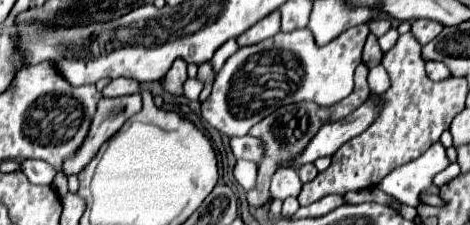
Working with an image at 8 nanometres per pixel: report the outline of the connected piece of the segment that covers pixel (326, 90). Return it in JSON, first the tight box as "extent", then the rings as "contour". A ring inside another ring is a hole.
{"extent":[201,24,369,138],"contour":[[[359,24],[359,26],[353,26],[353,28],[345,30],[343,34],[339,34],[329,44],[317,46],[315,40],[313,40],[311,30],[309,28],[301,28],[301,30],[287,32],[287,34],[279,32],[273,38],[267,38],[267,40],[255,44],[255,46],[239,48],[223,64],[223,68],[217,72],[215,84],[213,84],[213,92],[201,104],[201,114],[213,128],[217,128],[221,134],[233,138],[233,136],[245,136],[251,130],[253,124],[257,124],[259,120],[263,120],[265,116],[269,116],[277,108],[293,104],[293,102],[315,102],[319,106],[327,106],[329,108],[329,106],[341,102],[345,96],[351,94],[351,90],[353,90],[353,72],[361,64],[361,52],[363,52],[367,34],[369,34],[369,26],[367,24]],[[275,52],[281,54],[281,60],[285,64],[293,64],[293,56],[297,56],[299,62],[301,62],[301,72],[275,72]]]}

